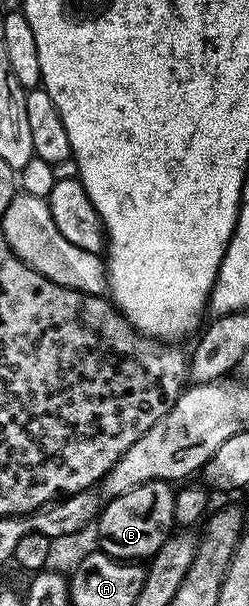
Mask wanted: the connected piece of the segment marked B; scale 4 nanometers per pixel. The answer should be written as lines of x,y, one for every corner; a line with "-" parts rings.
148,480
145,484
136,484
131,490
112,497
109,505
102,507
99,519
96,521
97,544
100,551
106,552
108,556
114,556
116,560
126,562
145,562
154,556
164,546
174,531
173,511
175,510
175,488
172,483
163,480

